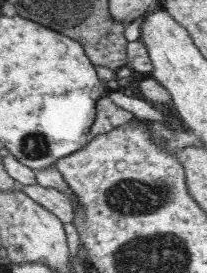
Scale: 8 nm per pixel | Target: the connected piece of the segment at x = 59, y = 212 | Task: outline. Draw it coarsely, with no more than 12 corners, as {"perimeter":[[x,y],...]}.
{"perimeter":[[37,183],[18,185],[23,194],[50,210],[64,223],[72,222],[67,195]]}

